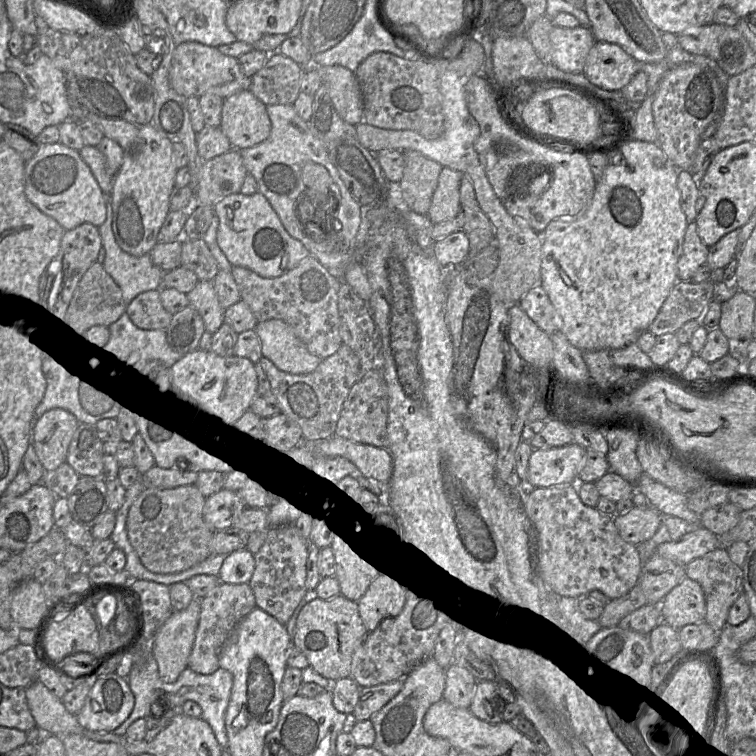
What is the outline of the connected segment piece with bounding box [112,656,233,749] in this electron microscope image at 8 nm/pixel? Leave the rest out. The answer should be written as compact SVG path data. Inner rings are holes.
M152 656L150 659L140 658L137 663L134 663L126 679L134 695L134 708L129 717L112 733L117 736L125 736L127 729L134 721L141 718L146 719L150 716L160 718L169 709L181 709L184 702L191 700L200 706L202 710L201 718L212 728L220 747L222 749L228 748L225 714L233 686L233 675L228 670L220 667L213 674L203 675L187 667L174 683L166 683L160 679L157 661Z

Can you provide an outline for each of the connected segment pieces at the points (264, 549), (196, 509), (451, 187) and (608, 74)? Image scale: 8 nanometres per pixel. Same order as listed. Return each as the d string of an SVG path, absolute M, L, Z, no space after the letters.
M281 525L281 526L277 526L277 527L269 527L267 529L267 535L266 535L264 544L259 549L259 551L256 554L254 554L255 570L254 570L254 573L253 573L248 584L251 587L252 591L255 595L256 606L263 609L265 612L267 612L271 616L275 617L280 623L282 623L284 625L286 625L288 623L288 621L289 621L290 617L293 615L295 609L297 608L299 603L305 598L305 596L307 596L308 594L314 595L314 593L309 592L307 585L306 585L306 563L307 563L307 558L309 555L309 550L310 550L310 542L308 541L308 539L305 539L301 535L299 529L295 525Z
M183 485L168 489L145 488L135 499L128 511L126 529L129 542L146 569L157 574L179 573L211 556L210 541L215 530L204 520L206 498L195 485Z
M443 167L426 215L433 224L455 218L461 212L459 193L461 177L462 172Z
M596 41L590 49L583 68L586 78L604 90L621 90L626 86L640 64L621 46Z

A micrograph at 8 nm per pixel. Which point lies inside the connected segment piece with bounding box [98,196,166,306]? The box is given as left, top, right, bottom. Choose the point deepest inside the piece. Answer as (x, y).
(134, 275)

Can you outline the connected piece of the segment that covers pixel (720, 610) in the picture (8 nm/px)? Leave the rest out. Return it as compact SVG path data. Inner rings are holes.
M718 546L704 556L690 561L685 566L685 575L701 585L706 601L705 622L720 632L726 624L729 609L744 593L742 568L730 559L726 547Z

